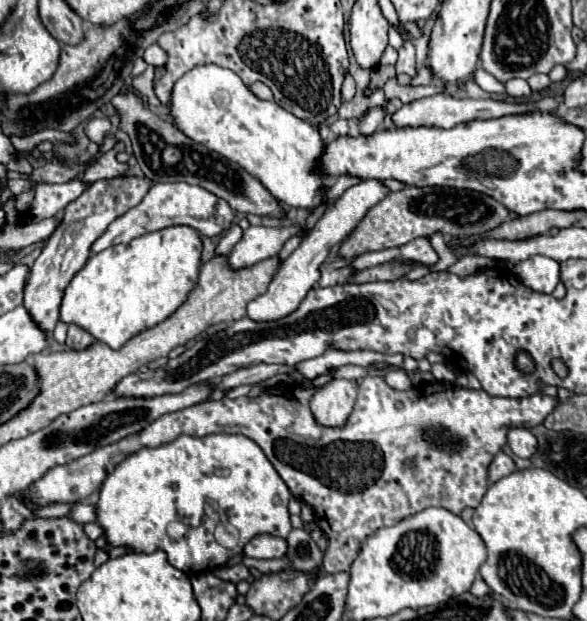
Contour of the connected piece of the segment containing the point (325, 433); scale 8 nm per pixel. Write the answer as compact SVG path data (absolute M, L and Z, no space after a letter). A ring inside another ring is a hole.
M364 376L360 380L358 398L350 418L344 422L344 426L326 428L318 426L310 412L310 398L314 392L316 388L294 382L266 388L256 398L240 396L232 400L224 396L220 400L206 400L196 406L164 414L138 434L126 436L74 462L48 470L38 482L34 482L34 488L30 494L26 494L26 498L38 502L40 506L56 502L82 502L102 488L102 478L106 478L106 474L110 474L110 470L114 470L114 466L118 466L126 454L134 454L134 450L140 450L142 446L160 446L182 434L242 434L264 450L266 458L286 482L292 496L312 506L316 524L328 538L324 570L334 574L350 570L350 562L354 562L358 556L358 546L362 546L362 542L382 526L396 526L402 518L414 516L416 512L422 512L430 506L446 508L452 514L460 514L466 506L476 508L488 490L488 466L506 444L508 430L514 426L534 428L542 424L558 404L558 398L550 398L546 394L532 394L526 398L498 398L486 394L484 390L470 390L440 382L414 386L410 390L394 390L384 382L382 376Z

